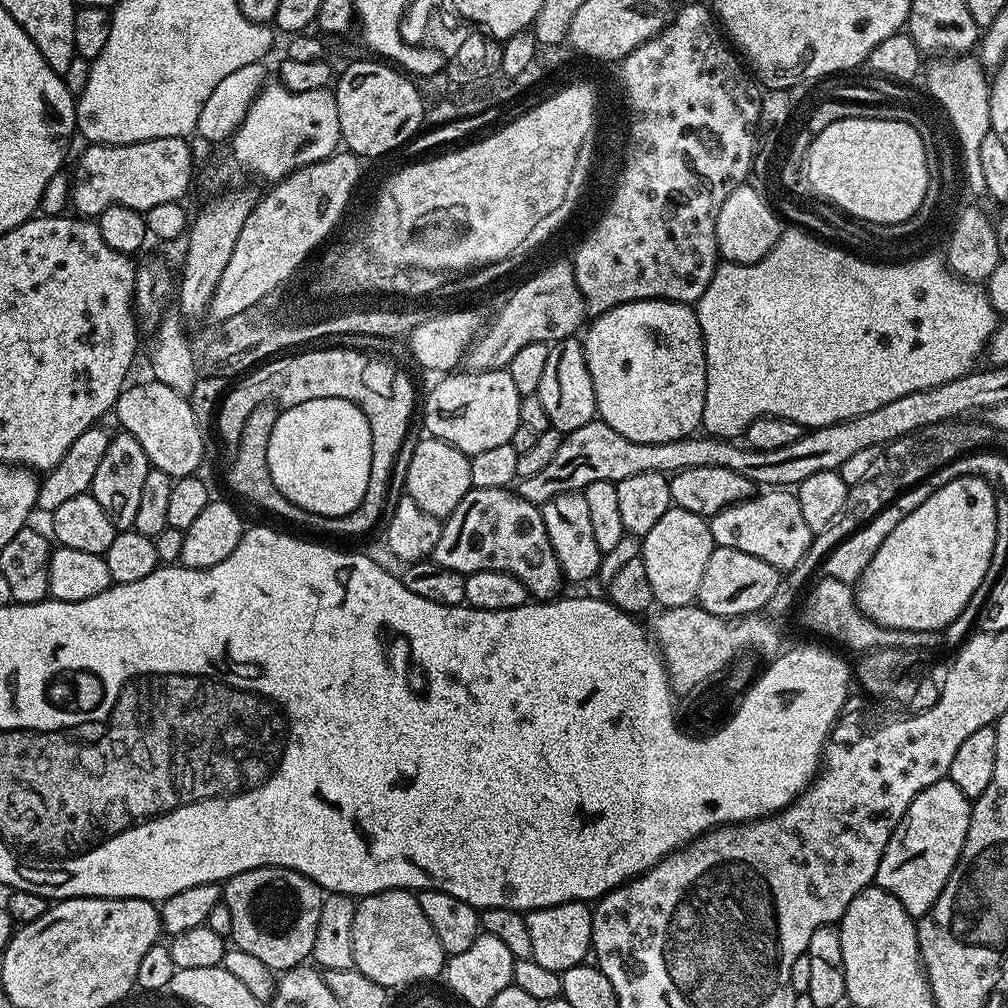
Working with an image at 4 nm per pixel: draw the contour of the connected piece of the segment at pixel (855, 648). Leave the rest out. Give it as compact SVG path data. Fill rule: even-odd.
M821 575L811 585L812 593L804 600L804 609L800 616L804 619L804 624L816 636L825 636L833 645L841 649L849 648L855 654L873 652L876 649L889 647L890 642L900 642L904 640L906 634L902 630L894 630L874 622L866 613L856 605L856 593L853 585L846 582L838 582L838 578L830 578ZM820 579L820 581L818 581ZM836 643L836 644L835 644ZM844 647L844 648L843 648Z

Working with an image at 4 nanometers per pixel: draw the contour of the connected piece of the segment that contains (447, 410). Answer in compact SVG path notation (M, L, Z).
M503 368L474 372L471 370L456 370L445 375L428 392L428 397L423 397L424 428L429 437L446 442L454 446L465 456L482 454L482 450L490 450L493 446L510 444L514 432L520 426L520 391L518 386L510 379L510 374Z

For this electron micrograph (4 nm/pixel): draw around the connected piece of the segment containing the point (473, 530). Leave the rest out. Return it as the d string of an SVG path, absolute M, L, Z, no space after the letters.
M472 487L466 498L462 498L462 502L458 502L458 506L454 506L452 513L443 521L434 559L437 564L465 574L478 570L502 570L506 574L514 574L514 578L526 586L529 597L540 602L555 597L562 585L558 558L554 556L554 546L550 546L539 507L522 498L519 491L508 488L482 490Z

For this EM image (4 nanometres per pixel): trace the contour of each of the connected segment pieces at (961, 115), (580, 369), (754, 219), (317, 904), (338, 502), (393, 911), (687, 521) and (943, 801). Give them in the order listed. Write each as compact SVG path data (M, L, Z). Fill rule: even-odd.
M952 54L947 58L936 58L932 65L927 65L928 86L926 92L932 97L944 113L949 116L956 131L956 143L967 179L979 181L981 163L978 162L978 149L982 147L982 138L992 131L990 118L990 76L979 59L972 54Z
M579 339L557 340L548 349L546 371L542 373L539 396L546 418L550 418L553 428L565 434L586 426L597 415L594 398L594 382L590 382L590 370L586 366L584 345Z
M752 182L739 184L726 202L718 210L716 223L716 250L721 261L730 264L753 264L770 254L776 243L782 239L782 227L774 209L768 200L752 185Z
M255 868L234 874L222 884L222 903L230 906L234 922L231 943L277 973L301 967L312 955L325 895L325 889L289 868Z
M313 396L298 406L283 409L277 415L270 434L270 442L266 446L266 462L270 466L270 478L274 478L274 486L278 486L278 490L287 500L294 502L294 506L312 512L315 516L345 516L355 510L362 502L362 498L366 494L366 486L370 482L371 461L372 439L370 438L370 426L366 414L362 410L358 410L358 406L354 406L349 400L343 400L337 396Z
M402 888L375 892L356 900L350 942L354 942L352 967L366 974L370 982L378 982L378 986L389 990L408 988L435 976L437 979L446 963L442 942L438 942L438 934L434 934L430 922L426 922L419 899Z
M673 506L666 510L666 514L662 514L662 518L658 518L658 522L642 538L642 559L646 574L650 577L650 590L654 590L654 601L660 608L677 608L697 603L698 586L702 586L702 573L706 570L706 562L710 562L713 547L705 517Z
M945 778L934 782L934 786L926 786L926 790L919 792L914 802L910 802L902 822L898 822L882 854L882 862L878 862L875 887L894 894L912 917L925 916L938 894L942 894L962 854L970 830L971 813L972 801L954 786L952 780Z

